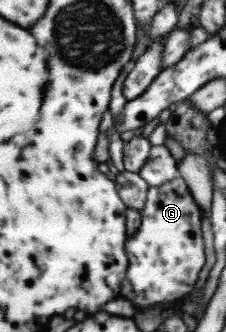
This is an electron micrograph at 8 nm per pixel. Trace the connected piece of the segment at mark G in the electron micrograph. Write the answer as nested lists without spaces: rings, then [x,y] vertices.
[[[180,176],[163,187],[150,187],[147,203],[144,211],[142,226],[138,233],[128,235],[127,251],[131,259],[131,267],[122,281],[122,295],[135,305],[156,305],[156,303],[174,303],[176,297],[182,299],[194,289],[200,271],[206,265],[206,251],[204,251],[204,239],[202,239],[202,213],[195,197],[189,192],[186,180]]]

